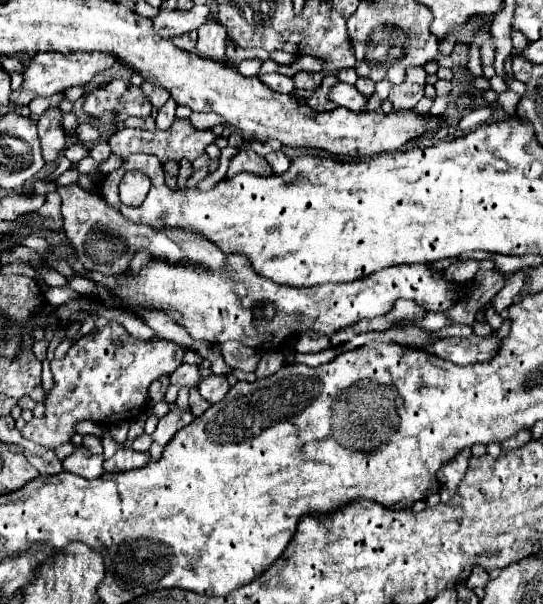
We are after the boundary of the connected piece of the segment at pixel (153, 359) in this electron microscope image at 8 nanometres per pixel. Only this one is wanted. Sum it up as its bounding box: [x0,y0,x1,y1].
[22,321,188,449]

